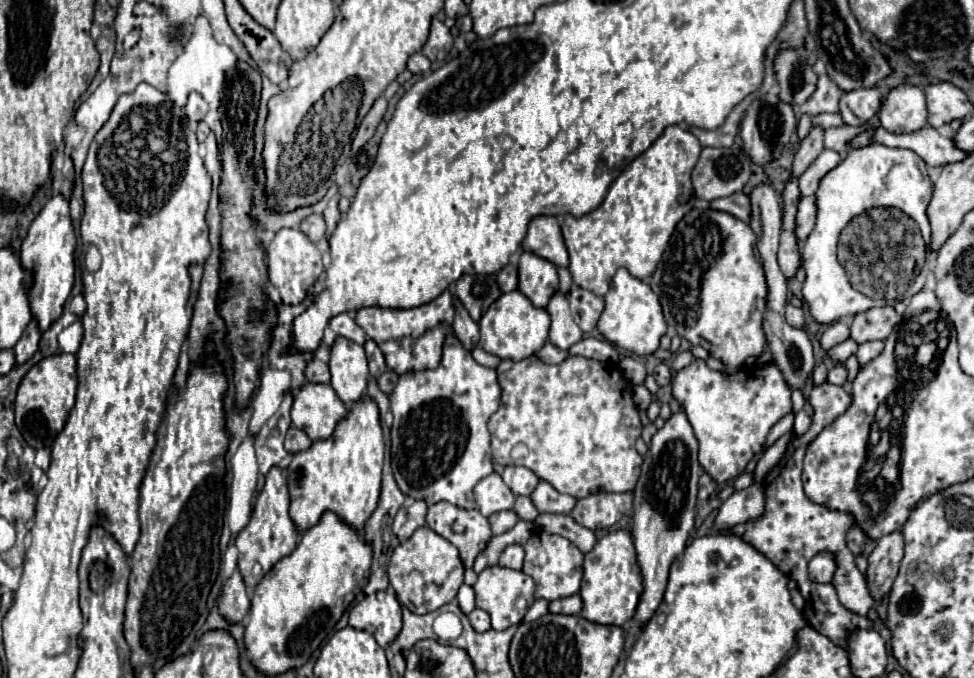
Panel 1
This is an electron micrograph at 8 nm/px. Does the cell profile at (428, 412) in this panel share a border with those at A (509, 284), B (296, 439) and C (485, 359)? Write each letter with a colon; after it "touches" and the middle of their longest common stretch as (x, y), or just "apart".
A: apart
B: apart
C: touches (480, 363)

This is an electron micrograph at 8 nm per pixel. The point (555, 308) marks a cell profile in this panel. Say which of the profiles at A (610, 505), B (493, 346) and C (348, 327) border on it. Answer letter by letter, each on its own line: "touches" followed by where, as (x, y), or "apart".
A: apart
B: touches (549, 323)
C: apart

